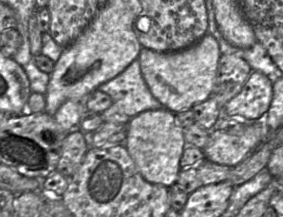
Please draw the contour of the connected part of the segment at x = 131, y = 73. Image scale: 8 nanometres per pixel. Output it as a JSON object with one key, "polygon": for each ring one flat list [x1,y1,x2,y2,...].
{"polygon":[[138,58,120,74,98,86,97,90,108,94,130,118,146,110,165,108,148,88]]}

